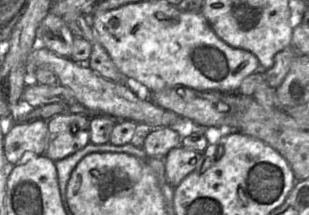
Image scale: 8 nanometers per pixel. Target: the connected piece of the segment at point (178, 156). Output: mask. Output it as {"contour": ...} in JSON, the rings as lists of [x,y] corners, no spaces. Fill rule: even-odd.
{"contour":[[[178,145],[164,157],[165,178],[175,188],[198,165],[201,153]]]}

